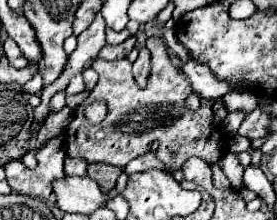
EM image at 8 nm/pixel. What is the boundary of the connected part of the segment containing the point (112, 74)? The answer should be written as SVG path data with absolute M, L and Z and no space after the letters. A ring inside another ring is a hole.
M158 36L148 38L146 47L151 54L151 73L148 78L150 82L146 90L140 90L136 86L128 60L114 60L114 62L102 58L94 60L92 68L100 74L100 80L90 92L90 96L72 114L72 122L68 124L66 130L66 154L72 158L80 156L88 164L106 162L124 168L130 160L146 154L152 142L158 142L156 156L170 170L180 168L192 156L202 158L208 164L216 164L226 152L226 142L224 134L214 126L214 112L212 112L214 102L200 98L200 108L188 110L186 98L194 90L190 88L190 82L186 82L182 70L178 70L178 66L172 64L162 38ZM96 100L106 100L110 112L102 124L92 126L84 118L84 108Z

